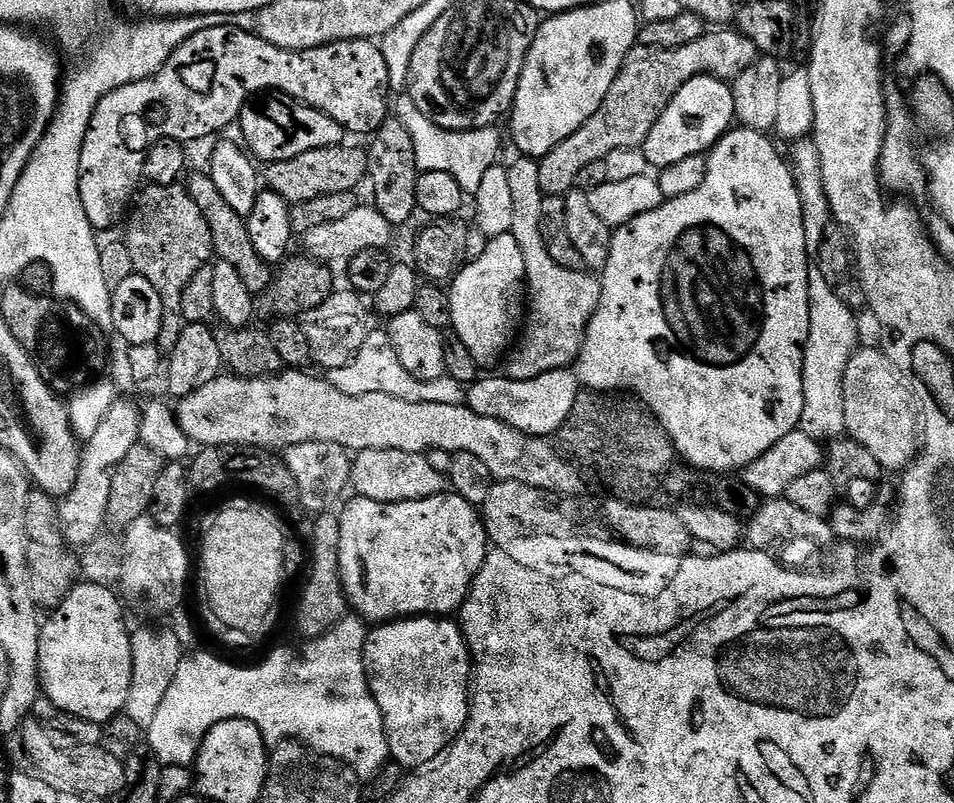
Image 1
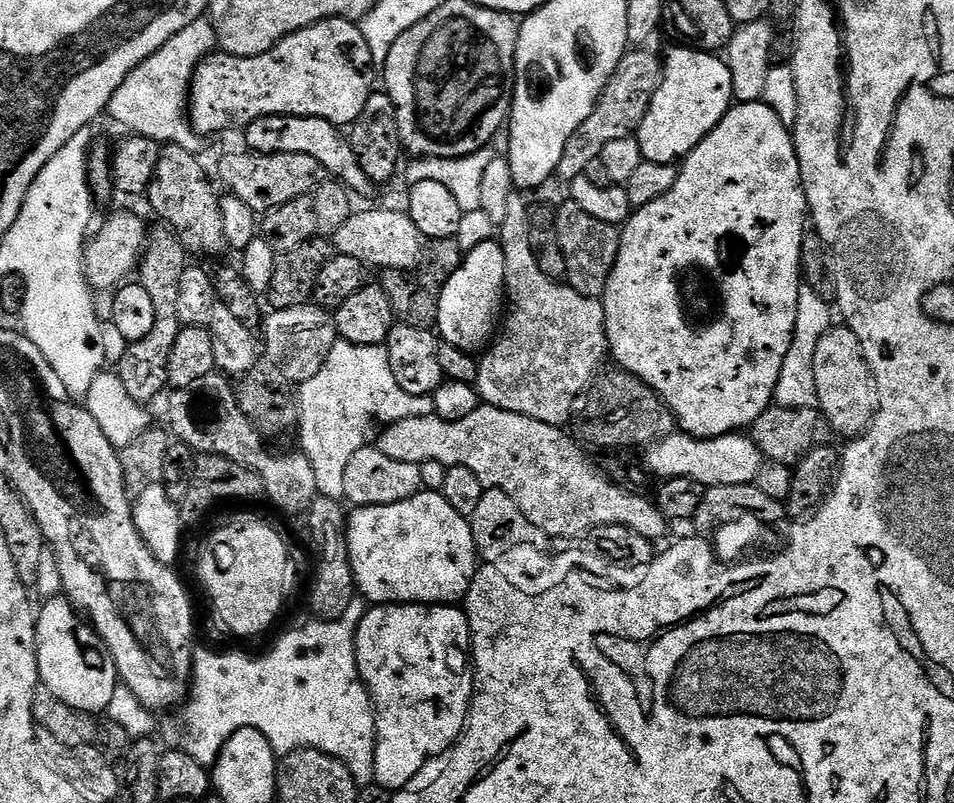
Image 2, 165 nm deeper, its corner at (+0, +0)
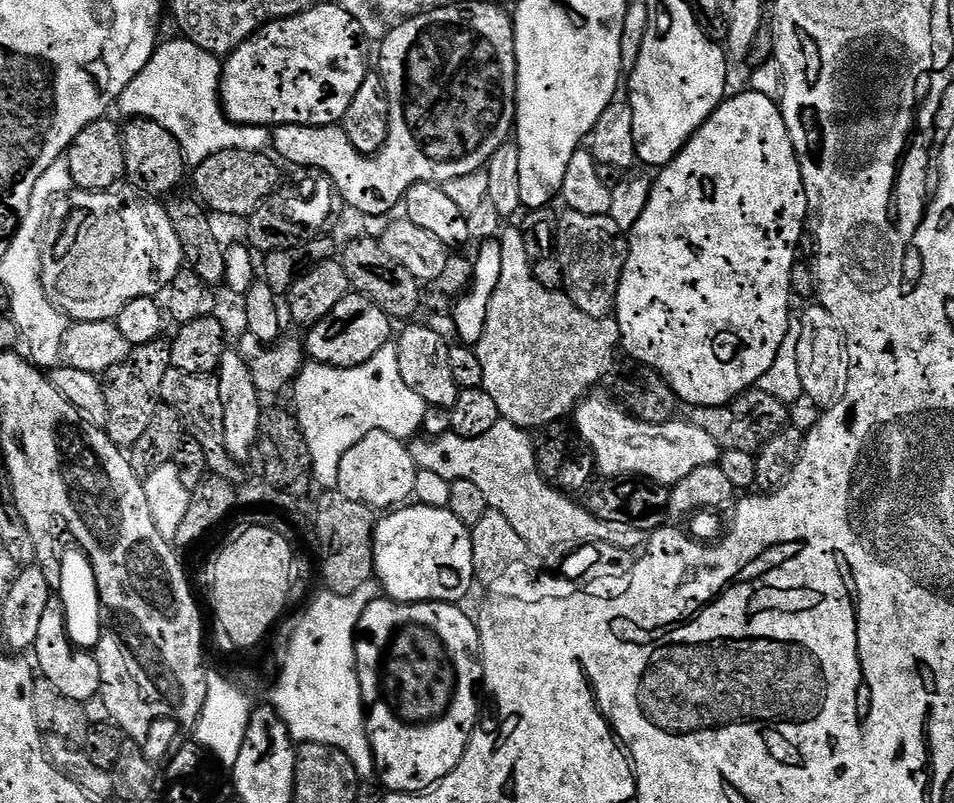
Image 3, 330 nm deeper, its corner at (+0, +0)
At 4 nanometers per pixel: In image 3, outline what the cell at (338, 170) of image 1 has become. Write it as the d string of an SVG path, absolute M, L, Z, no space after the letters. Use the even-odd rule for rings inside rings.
M222 150L195 165L193 172L196 173L193 176L191 173L190 180L196 183L195 195L200 204L213 213L221 212L224 216L251 216L252 211L276 191L282 180L276 169L277 161L269 156L264 152Z

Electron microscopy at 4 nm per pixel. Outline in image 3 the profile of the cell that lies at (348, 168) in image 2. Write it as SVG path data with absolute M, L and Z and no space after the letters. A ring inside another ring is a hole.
M450 2L445 8L422 12L419 16L401 19L397 24L400 24L397 28L392 26L387 29L386 37L378 44L380 54L376 68L383 78L387 101L390 102L390 130L380 152L376 152L372 156L363 156L358 150L354 150L354 146L350 146L350 138L346 138L344 129L340 126L315 128L301 124L281 124L270 136L271 147L273 149L276 147L277 153L275 152L275 155L281 161L284 159L288 164L297 164L300 170L325 172L340 191L345 205L349 209L353 208L361 217L388 214L404 198L410 190L410 186L415 184L439 184L442 186L446 182L450 182L450 178L462 178L462 174L474 174L481 171L494 154L494 150L498 150L498 146L502 146L513 135L516 122L516 39L512 29L512 16L509 13L504 13L496 4L456 4L456 2Z

